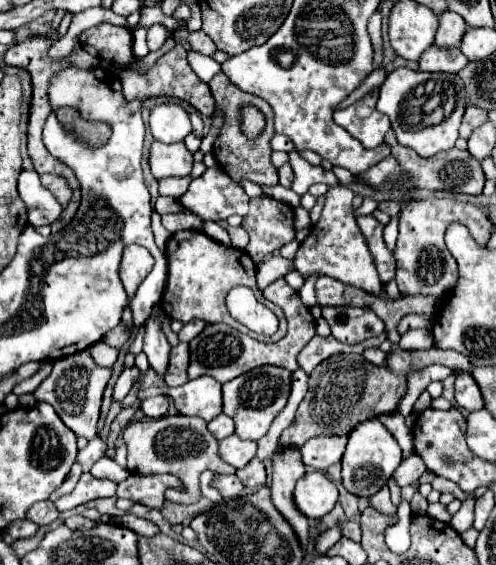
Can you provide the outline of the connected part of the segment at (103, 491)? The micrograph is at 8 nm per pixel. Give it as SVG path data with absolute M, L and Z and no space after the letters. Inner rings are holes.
M82 473L76 489L56 501L58 511L74 509L86 501L100 499L100 497L114 497L116 495L116 483L110 479L98 479L92 473Z

